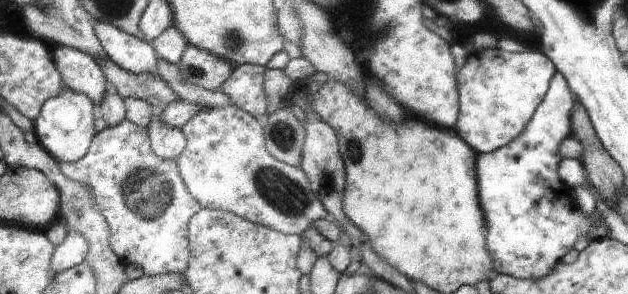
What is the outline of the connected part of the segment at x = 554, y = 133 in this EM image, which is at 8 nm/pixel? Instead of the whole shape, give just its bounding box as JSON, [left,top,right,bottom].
[477,72,609,278]

